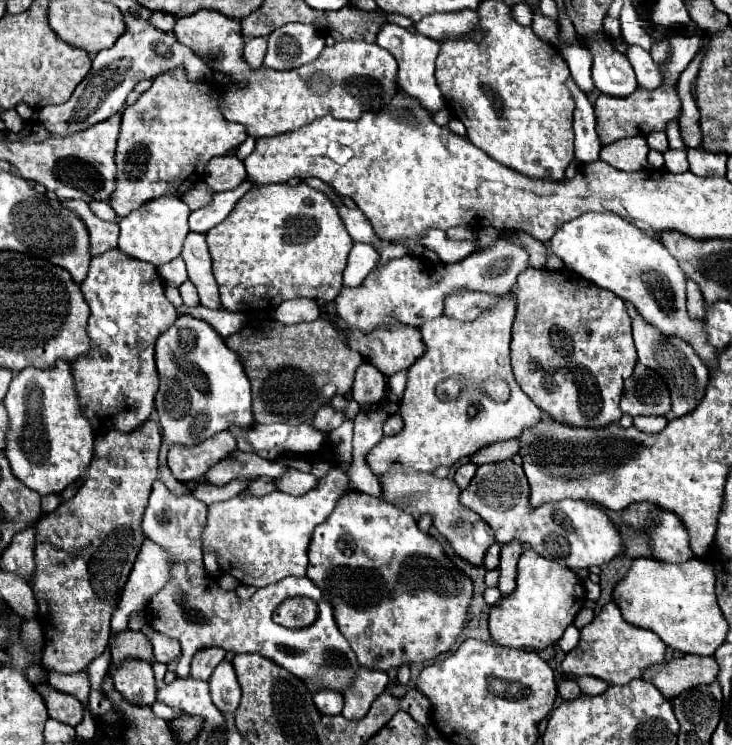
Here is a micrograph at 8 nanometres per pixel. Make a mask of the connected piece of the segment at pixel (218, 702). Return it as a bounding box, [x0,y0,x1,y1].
[209,660,241,712]

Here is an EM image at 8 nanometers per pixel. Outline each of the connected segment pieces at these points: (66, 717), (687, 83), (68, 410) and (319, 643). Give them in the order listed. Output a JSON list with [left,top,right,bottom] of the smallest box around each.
[[34,683,83,726],[677,48,705,148],[3,360,93,496],[143,482,359,692]]

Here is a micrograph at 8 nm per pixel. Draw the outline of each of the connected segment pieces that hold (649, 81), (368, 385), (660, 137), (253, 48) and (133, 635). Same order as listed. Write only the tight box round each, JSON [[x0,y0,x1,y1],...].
[[627,46,659,90],[351,362,387,406],[645,132,669,152],[243,38,267,68],[111,630,153,670]]

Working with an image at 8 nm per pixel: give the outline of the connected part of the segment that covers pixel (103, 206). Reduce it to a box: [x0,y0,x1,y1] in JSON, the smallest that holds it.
[89,200,119,222]

